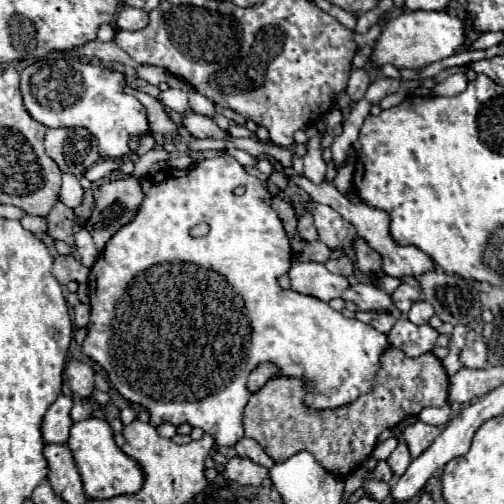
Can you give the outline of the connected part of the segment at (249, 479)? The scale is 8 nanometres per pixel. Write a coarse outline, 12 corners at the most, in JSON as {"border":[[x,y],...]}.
{"border":[[237,456],[221,474],[243,486],[259,486],[267,468]]}

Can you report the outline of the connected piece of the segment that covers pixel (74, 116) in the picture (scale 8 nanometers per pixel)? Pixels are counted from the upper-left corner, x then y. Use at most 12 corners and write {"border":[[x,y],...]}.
{"border":[[79,58],[21,72],[29,116],[87,128],[101,158],[149,134],[125,74]]}

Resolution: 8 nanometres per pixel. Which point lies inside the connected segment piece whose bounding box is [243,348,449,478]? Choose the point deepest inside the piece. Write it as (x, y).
(340, 440)

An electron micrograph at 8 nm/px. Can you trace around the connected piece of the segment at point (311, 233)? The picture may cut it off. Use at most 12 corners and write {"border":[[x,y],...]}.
{"border":[[311,214],[299,218],[299,236],[303,240],[317,240]]}

